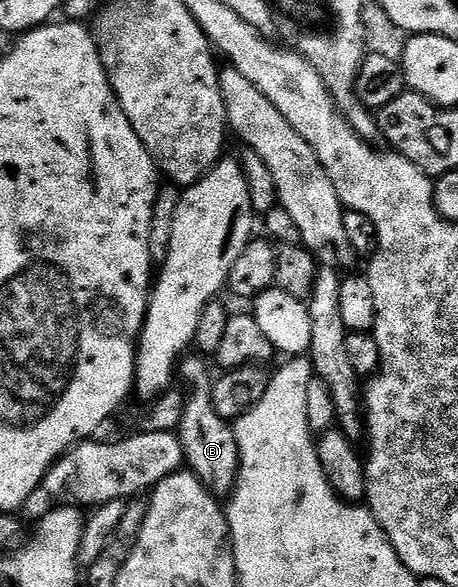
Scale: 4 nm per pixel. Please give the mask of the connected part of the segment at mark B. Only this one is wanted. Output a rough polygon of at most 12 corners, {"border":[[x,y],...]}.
{"border":[[187,354],[176,435],[185,467],[215,498],[238,485],[240,446],[212,406],[207,357]]}

